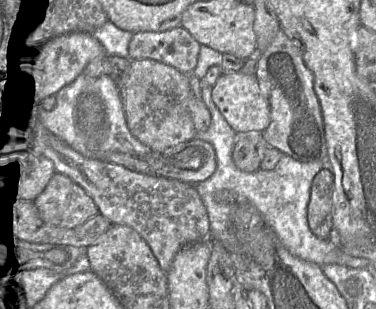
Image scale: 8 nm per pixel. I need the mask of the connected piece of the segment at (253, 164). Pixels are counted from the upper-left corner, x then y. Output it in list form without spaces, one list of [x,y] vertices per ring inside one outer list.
[[[250,131],[237,133],[233,150],[233,161],[242,171],[255,172],[260,168],[269,144],[263,132]]]

